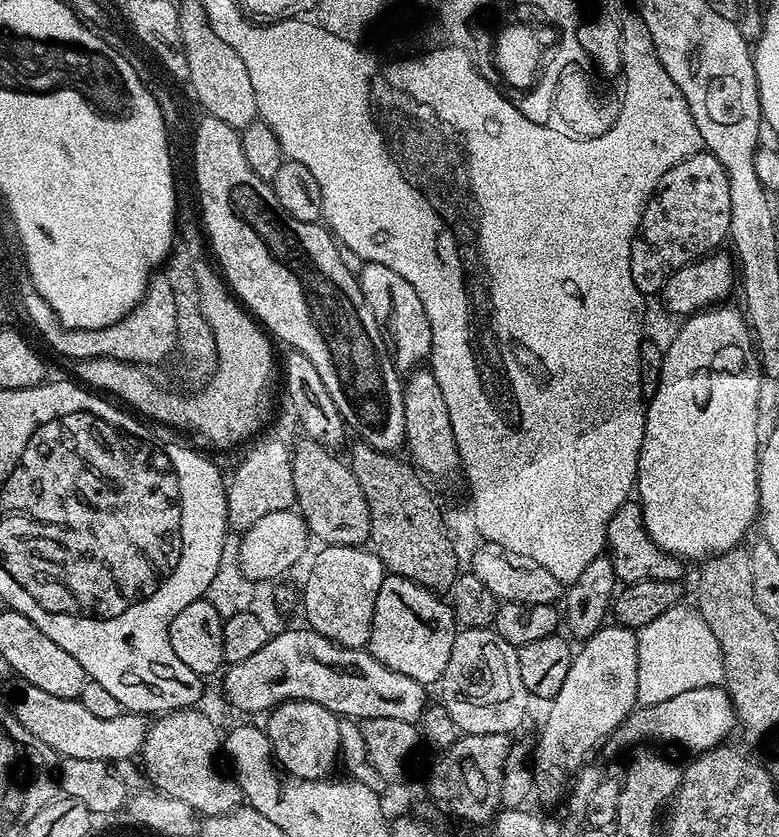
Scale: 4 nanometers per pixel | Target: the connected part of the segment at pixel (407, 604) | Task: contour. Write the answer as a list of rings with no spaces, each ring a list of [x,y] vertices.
[[[385,575],[378,590],[378,598],[374,602],[374,618],[366,645],[367,651],[372,653],[375,660],[382,662],[382,666],[398,674],[406,674],[406,678],[414,678],[422,685],[435,685],[446,670],[446,662],[450,662],[450,650],[454,650],[454,638],[458,631],[451,607],[440,600],[443,599],[437,593],[418,586],[418,582],[410,582],[410,578]]]

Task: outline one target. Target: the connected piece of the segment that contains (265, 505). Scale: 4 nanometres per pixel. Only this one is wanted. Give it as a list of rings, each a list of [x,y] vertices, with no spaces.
[[[263,440],[256,442],[261,444],[253,443],[247,449],[249,452],[245,454],[244,461],[237,466],[232,480],[230,476],[226,484],[228,527],[236,534],[243,534],[250,526],[254,526],[254,522],[258,522],[258,518],[275,512],[287,512],[296,503],[290,448],[280,440]]]

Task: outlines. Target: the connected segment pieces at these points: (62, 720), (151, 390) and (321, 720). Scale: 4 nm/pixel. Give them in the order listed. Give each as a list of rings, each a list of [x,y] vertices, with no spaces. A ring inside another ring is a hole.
[[[24,684],[24,697],[14,704],[18,722],[38,738],[38,742],[46,742],[57,757],[64,760],[74,758],[90,758],[115,762],[139,757],[144,739],[148,733],[149,721],[143,715],[125,711],[118,718],[97,718],[82,706],[77,698],[58,698],[54,694],[46,694],[46,690],[38,690],[33,684]]]
[[[255,319],[249,324],[242,320],[240,330],[244,330],[246,334],[242,332],[218,334],[228,336],[218,338],[220,356],[226,362],[216,375],[216,380],[210,381],[210,386],[199,391],[189,391],[187,394],[178,390],[167,392],[166,389],[159,388],[144,373],[147,371],[141,365],[127,364],[122,368],[126,398],[130,398],[130,402],[134,402],[134,405],[140,406],[141,417],[149,421],[157,420],[160,424],[168,424],[169,429],[175,430],[182,422],[192,424],[192,429],[187,435],[205,440],[212,448],[236,448],[244,443],[247,445],[253,438],[261,435],[259,432],[263,430],[264,423],[272,412],[272,391],[278,388],[278,356],[276,360],[275,354],[272,353],[273,341],[269,333]]]
[[[287,700],[267,713],[266,731],[277,764],[291,776],[303,780],[322,780],[333,775],[332,767],[341,759],[338,726],[335,712],[309,700]]]

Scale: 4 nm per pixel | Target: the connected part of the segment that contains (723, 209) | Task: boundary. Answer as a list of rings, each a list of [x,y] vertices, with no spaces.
[[[707,150],[695,152],[690,158],[678,162],[678,166],[666,170],[654,194],[648,199],[630,250],[630,274],[634,278],[634,286],[638,286],[638,290],[645,294],[659,293],[664,281],[682,266],[717,251],[723,245],[720,243],[729,239],[729,230],[730,182],[727,180],[727,172],[718,158]]]

